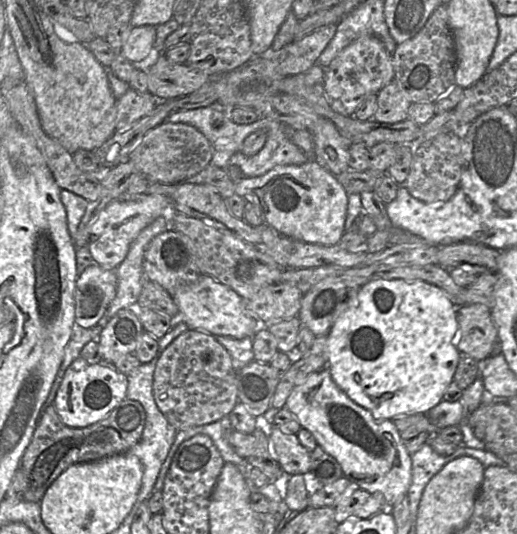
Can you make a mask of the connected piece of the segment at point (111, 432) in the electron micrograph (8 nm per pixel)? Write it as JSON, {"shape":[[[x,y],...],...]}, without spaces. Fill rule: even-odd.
{"shape":[[[124,399],[104,419],[83,428],[65,425],[55,406],[48,406],[38,420],[31,443],[26,449],[20,468],[25,477],[23,500],[41,502],[47,489],[69,466],[90,462],[129,451],[141,438],[146,414],[143,406],[130,399]]]}

